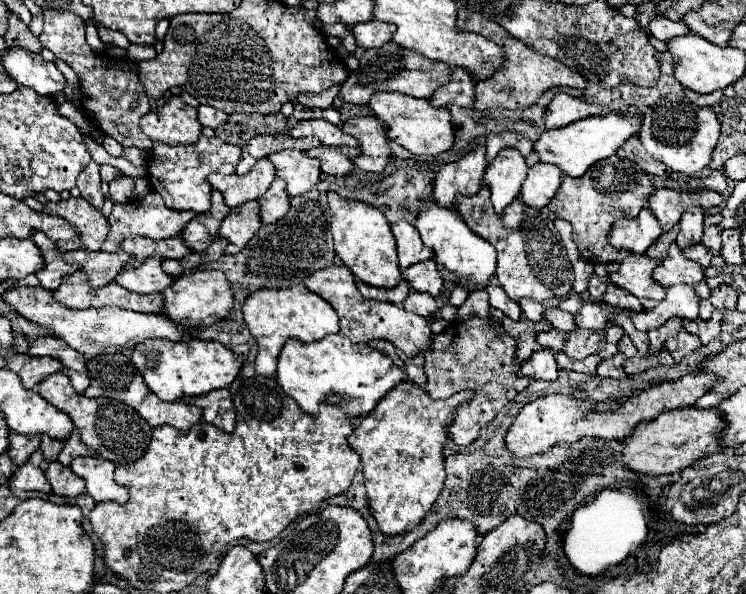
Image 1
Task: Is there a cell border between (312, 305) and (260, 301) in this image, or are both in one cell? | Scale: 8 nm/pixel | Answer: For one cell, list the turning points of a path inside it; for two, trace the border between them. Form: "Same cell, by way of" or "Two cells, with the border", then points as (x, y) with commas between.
Same cell, by way of (307, 304)

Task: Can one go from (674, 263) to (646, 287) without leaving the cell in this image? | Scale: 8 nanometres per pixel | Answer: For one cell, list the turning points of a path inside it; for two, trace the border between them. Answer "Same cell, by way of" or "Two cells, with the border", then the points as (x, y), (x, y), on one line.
Two cells, with the border (660, 261), (660, 264), (653, 270), (651, 278), (655, 280), (657, 284), (664, 286), (666, 289)

